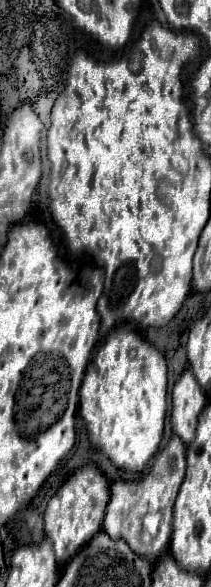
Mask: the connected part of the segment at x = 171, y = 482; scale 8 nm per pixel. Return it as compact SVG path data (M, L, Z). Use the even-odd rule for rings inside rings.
M172 436L166 448L156 456L156 462L152 470L142 476L136 482L124 482L118 480L110 486L110 502L106 508L106 518L104 518L104 532L110 534L112 538L122 538L130 544L134 552L140 556L146 556L148 562L158 562L162 556L168 554L170 546L170 536L172 536L172 508L176 494L180 490L182 478L186 474L186 446L178 436ZM146 514L160 514L160 526L154 538L144 536L142 538L142 522Z

